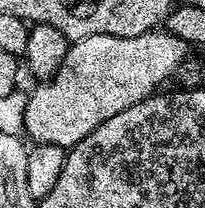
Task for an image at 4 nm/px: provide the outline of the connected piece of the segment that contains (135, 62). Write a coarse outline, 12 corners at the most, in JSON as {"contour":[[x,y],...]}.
{"contour":[[165,30],[73,41],[29,93],[34,144],[67,150],[185,62]]}

